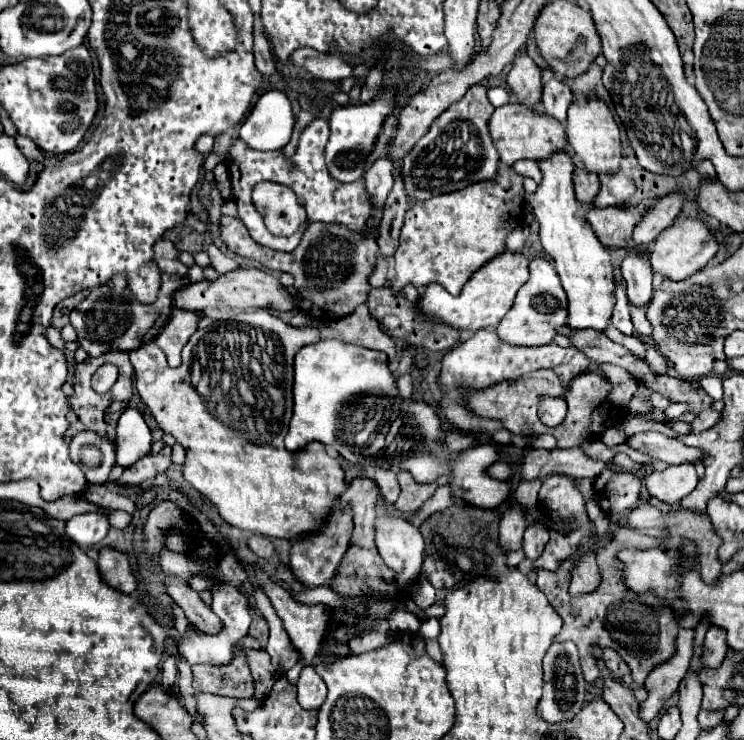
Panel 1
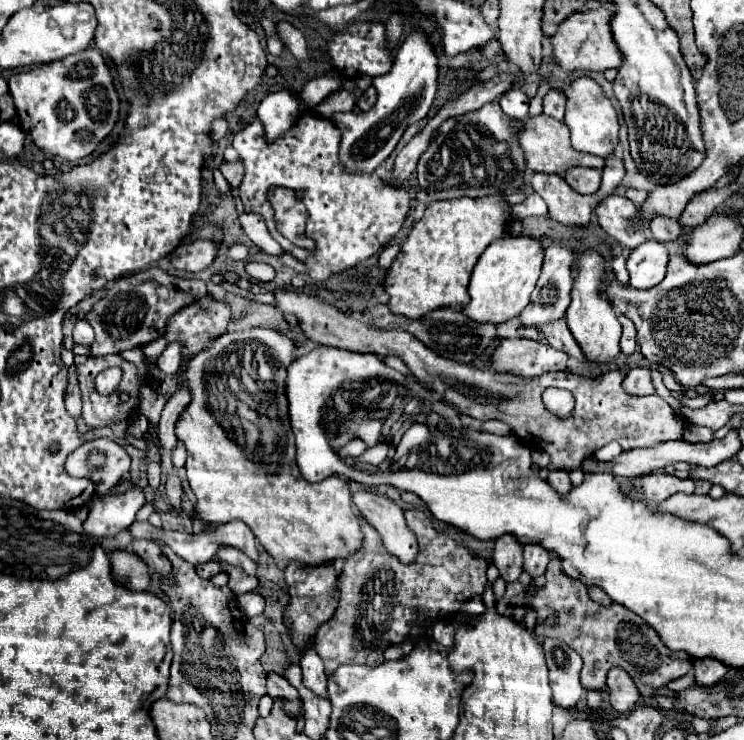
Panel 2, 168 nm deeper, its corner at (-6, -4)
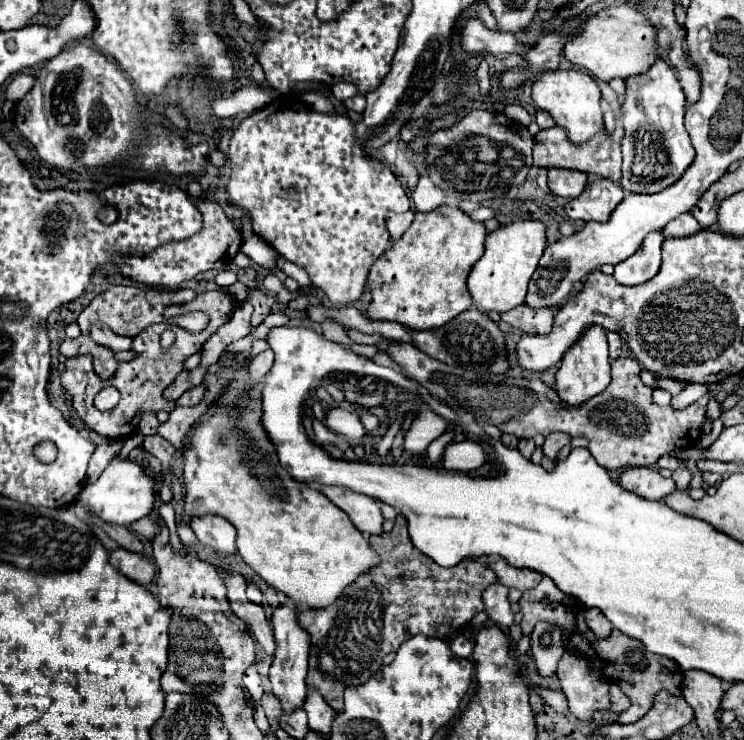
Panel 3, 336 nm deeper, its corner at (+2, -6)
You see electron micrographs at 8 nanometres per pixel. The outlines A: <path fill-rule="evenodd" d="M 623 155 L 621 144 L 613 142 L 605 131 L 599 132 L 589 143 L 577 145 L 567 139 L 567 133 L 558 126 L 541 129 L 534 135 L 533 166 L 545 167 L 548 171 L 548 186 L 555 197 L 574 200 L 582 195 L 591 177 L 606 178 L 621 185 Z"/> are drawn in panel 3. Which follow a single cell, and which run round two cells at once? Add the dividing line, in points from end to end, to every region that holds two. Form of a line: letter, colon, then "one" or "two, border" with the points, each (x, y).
A: two, border (547, 169), (552, 166), (580, 169), (585, 171), (590, 177)

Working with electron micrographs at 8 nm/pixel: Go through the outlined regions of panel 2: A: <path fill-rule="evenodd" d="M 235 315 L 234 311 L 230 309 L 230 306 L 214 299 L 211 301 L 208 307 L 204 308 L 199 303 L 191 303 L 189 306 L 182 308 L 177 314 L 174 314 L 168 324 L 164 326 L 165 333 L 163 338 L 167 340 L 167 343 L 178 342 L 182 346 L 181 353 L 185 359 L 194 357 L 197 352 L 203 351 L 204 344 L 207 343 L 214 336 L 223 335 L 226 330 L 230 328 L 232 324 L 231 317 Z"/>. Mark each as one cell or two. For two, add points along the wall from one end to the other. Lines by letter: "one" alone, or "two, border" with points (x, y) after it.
A: one

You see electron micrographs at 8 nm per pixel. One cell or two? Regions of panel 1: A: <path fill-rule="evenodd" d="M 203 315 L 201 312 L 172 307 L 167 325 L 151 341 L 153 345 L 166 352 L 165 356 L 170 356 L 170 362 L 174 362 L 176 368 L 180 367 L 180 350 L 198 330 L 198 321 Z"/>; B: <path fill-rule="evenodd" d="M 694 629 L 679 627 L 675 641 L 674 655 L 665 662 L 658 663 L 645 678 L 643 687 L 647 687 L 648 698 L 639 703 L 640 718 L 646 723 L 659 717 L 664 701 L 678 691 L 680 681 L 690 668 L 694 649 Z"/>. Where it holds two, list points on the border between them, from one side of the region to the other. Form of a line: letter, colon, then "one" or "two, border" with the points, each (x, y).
A: one
B: one

